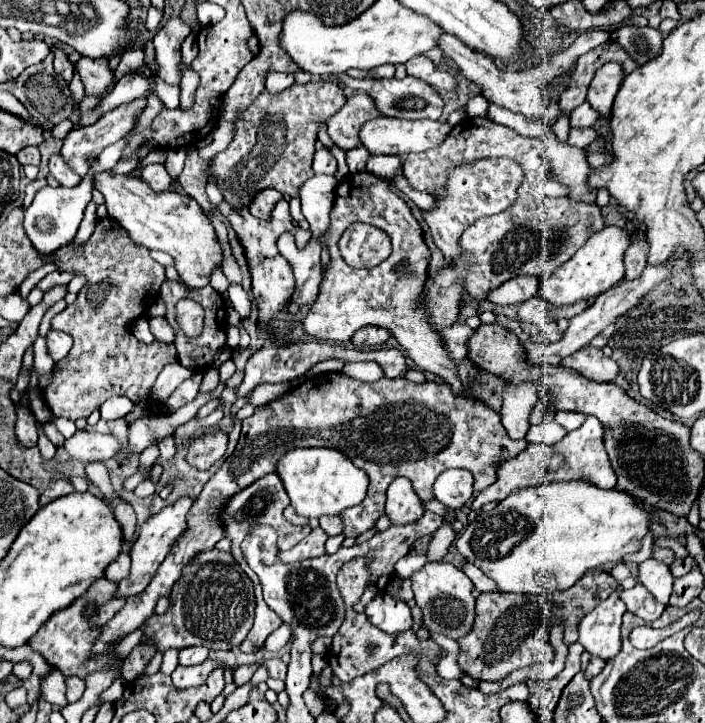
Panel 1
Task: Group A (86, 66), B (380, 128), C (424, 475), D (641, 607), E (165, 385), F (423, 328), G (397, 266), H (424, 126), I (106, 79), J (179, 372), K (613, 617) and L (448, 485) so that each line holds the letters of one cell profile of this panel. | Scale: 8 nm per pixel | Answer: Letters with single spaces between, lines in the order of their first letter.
A I
B H
C
D
E J
F G
K
L

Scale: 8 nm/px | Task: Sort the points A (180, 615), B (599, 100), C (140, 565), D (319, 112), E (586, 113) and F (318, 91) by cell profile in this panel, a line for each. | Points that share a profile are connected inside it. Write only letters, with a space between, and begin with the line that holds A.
A
B
C
D F
E

